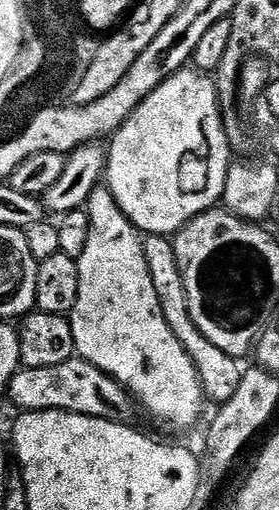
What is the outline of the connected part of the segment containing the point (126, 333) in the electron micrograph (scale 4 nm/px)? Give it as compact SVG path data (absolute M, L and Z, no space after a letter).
M98 187L93 190L87 202L87 212L89 215L89 230L87 231L87 247L83 247L83 255L77 258L79 267L79 299L75 299L75 307L72 313L68 314L71 323L71 331L75 335L76 356L89 361L95 367L103 370L108 377L114 377L124 389L129 390L135 398L136 404L141 405L147 412L158 417L165 425L171 425L177 429L189 429L201 417L201 401L203 393L199 388L196 372L187 360L181 345L175 339L171 327L167 327L167 319L163 319L163 309L159 303L159 295L155 295L155 283L151 283L151 271L147 267L147 255L145 254L145 242L142 234L129 222L129 216L119 207L119 203L113 197L112 191L108 187Z

